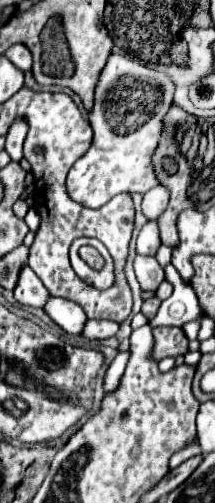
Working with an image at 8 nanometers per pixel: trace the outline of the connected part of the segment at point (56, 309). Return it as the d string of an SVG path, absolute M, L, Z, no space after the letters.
M51 297L51 301L47 301L47 305L45 305L45 313L67 333L71 333L71 335L83 333L87 315L79 305L71 303L71 301L63 301L61 297Z

